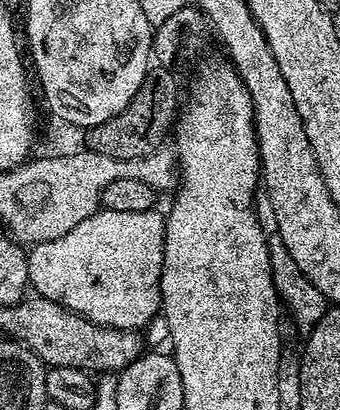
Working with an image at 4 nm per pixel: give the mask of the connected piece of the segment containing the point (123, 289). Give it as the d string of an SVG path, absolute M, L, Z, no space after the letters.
M152 208L145 212L113 212L100 209L93 216L81 220L77 228L65 232L57 240L37 242L27 256L27 281L30 289L40 298L61 304L74 314L88 318L109 328L139 330L146 327L160 313L159 281L163 275L162 213Z

